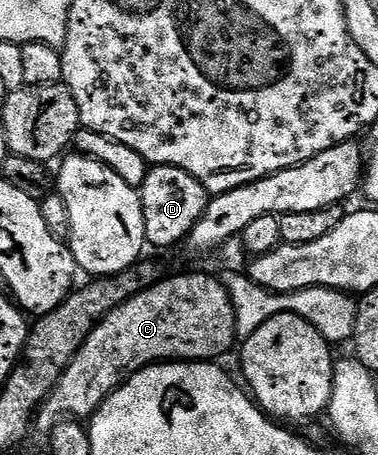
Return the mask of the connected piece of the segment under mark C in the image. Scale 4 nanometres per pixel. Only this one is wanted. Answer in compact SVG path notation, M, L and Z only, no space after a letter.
M207 273L164 276L155 285L129 298L99 321L68 363L67 370L63 372L46 401L39 406L33 421L34 428L39 428L43 435L47 435L64 419L89 419L101 407L103 400L132 373L138 373L140 369L156 363L211 363L219 359L215 357L222 355L223 345L231 345L234 341L237 341L235 308L218 276L210 277Z

